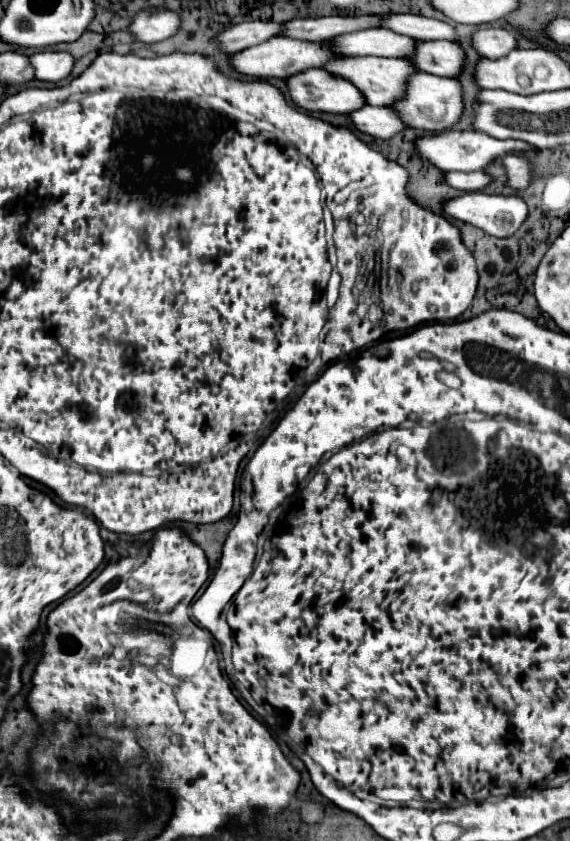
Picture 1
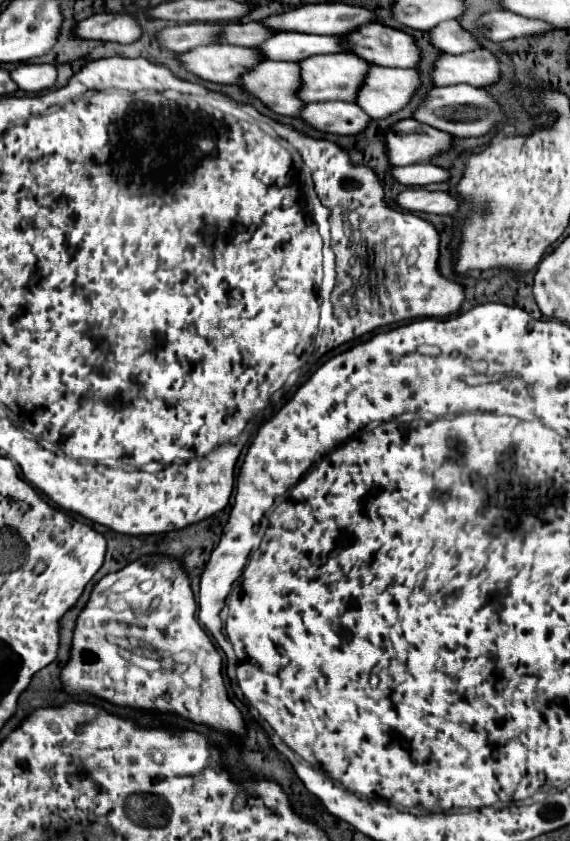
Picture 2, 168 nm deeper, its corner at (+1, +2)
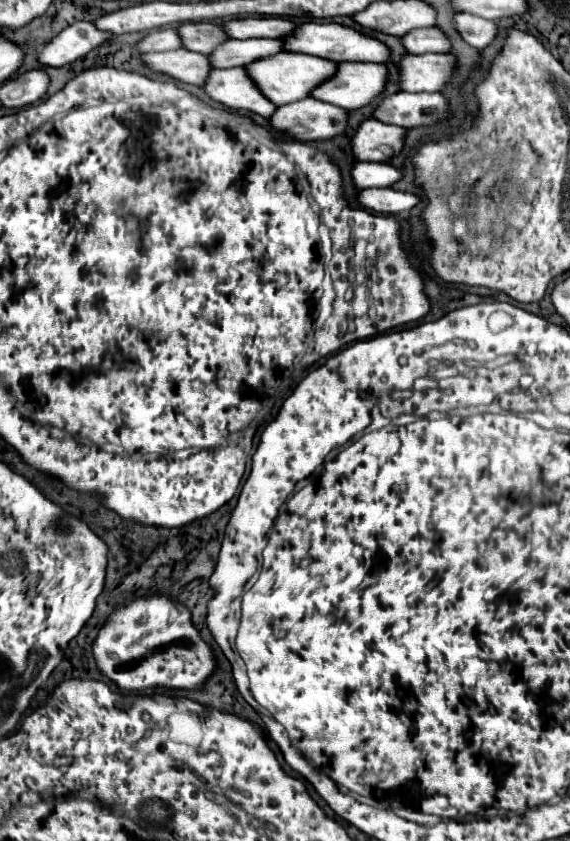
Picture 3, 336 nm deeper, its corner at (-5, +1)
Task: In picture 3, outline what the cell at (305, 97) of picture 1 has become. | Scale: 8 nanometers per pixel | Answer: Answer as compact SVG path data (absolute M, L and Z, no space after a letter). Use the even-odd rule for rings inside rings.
M243 67L237 69L213 69L209 79L203 83L203 91L213 101L233 111L251 111L261 117L269 117L275 105L261 97L255 83L245 75Z

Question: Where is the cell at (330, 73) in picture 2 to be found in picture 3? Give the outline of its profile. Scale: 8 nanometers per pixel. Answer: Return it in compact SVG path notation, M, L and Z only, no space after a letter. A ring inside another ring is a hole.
M275 53L273 57L265 57L265 61L251 61L245 71L247 75L255 81L257 89L273 101L273 105L285 105L293 101L301 101L309 97L309 93L325 79L329 79L335 73L337 65L333 61L313 57L313 55L303 55L303 53Z

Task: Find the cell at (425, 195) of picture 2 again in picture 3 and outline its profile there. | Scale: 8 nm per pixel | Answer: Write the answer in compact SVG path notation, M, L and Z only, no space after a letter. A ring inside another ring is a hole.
M371 187L371 189L359 191L357 203L359 203L359 207L377 211L377 213L401 213L401 211L409 211L413 205L417 205L419 197L413 193L395 191L391 187L385 187L385 189Z

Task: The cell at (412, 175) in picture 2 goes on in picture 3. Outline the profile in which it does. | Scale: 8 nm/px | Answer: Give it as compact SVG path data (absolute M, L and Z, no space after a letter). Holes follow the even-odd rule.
M355 161L351 167L351 181L357 189L367 187L391 187L399 181L401 173L387 163L361 163Z

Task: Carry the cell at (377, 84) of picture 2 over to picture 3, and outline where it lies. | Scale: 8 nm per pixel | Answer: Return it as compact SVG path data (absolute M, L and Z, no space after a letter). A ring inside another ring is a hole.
M337 63L337 73L313 89L311 97L341 109L361 109L369 105L385 87L387 67L381 63Z

